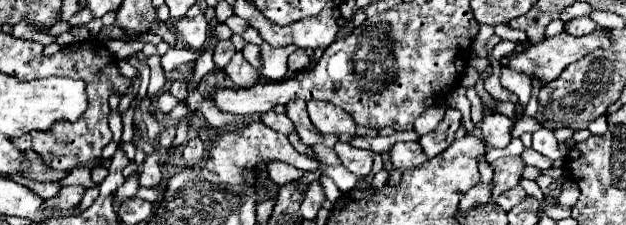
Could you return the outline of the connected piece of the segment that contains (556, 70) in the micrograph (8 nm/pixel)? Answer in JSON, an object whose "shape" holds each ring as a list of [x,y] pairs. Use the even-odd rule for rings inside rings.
{"shape":[[[594,30],[592,34],[586,34],[582,38],[574,38],[572,34],[562,32],[562,34],[554,36],[554,38],[546,38],[544,42],[540,42],[536,46],[530,46],[528,50],[524,50],[524,52],[520,52],[516,56],[510,56],[508,66],[518,70],[518,72],[526,72],[528,76],[538,76],[542,80],[542,84],[546,84],[546,82],[558,78],[558,74],[562,74],[562,70],[568,64],[580,60],[582,56],[594,52],[596,48],[606,48],[606,46],[610,46],[610,30]]]}

